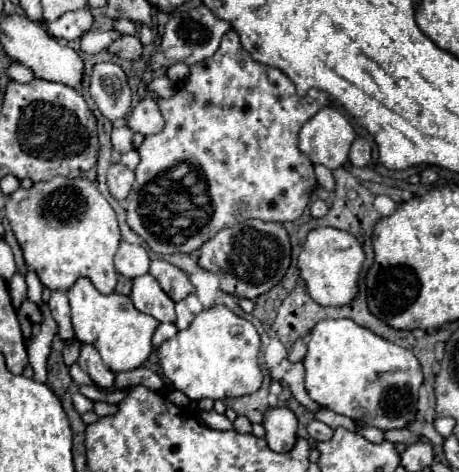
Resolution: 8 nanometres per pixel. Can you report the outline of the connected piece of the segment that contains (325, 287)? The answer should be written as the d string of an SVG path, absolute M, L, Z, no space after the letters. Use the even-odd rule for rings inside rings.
M330 226L312 230L298 256L298 270L306 282L306 290L322 306L346 306L356 298L362 264L364 252L360 242L352 234Z

